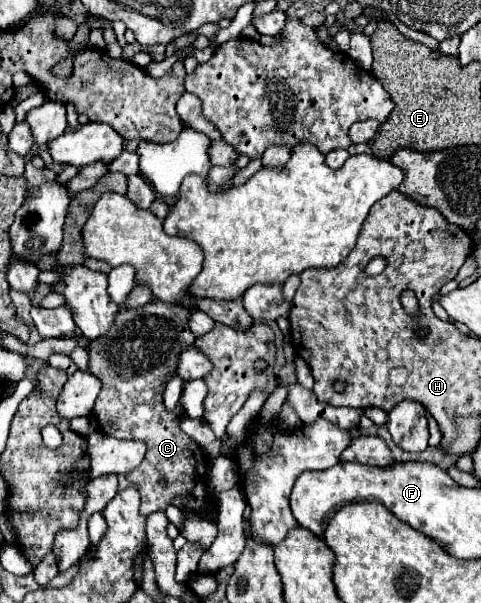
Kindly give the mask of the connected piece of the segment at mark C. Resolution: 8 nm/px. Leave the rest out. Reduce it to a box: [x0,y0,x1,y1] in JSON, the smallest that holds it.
[87,301,217,521]

